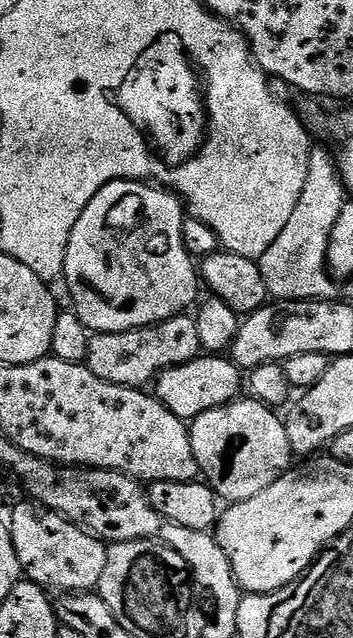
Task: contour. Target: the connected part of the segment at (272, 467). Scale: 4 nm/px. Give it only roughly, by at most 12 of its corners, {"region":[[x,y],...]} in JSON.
{"region":[[258,400],[189,426],[200,475],[227,504],[287,473],[284,419]]}

